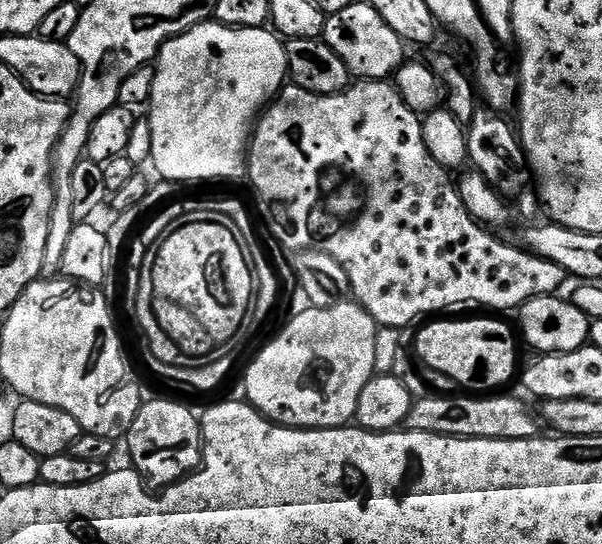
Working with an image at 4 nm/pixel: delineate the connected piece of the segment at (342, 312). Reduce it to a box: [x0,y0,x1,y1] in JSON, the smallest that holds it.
[245,300,379,430]

